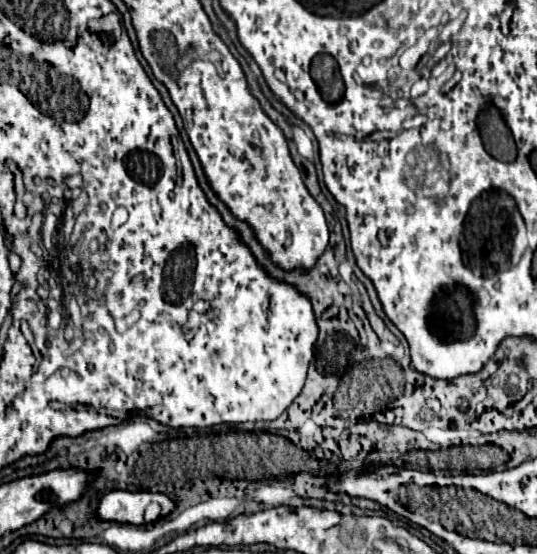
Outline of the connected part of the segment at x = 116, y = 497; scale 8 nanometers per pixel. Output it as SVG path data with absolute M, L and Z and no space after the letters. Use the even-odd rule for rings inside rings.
M109 491L101 499L97 519L115 521L115 523L129 523L129 525L143 525L143 511L153 501L161 505L161 517L165 517L173 511L173 501L163 493Z

